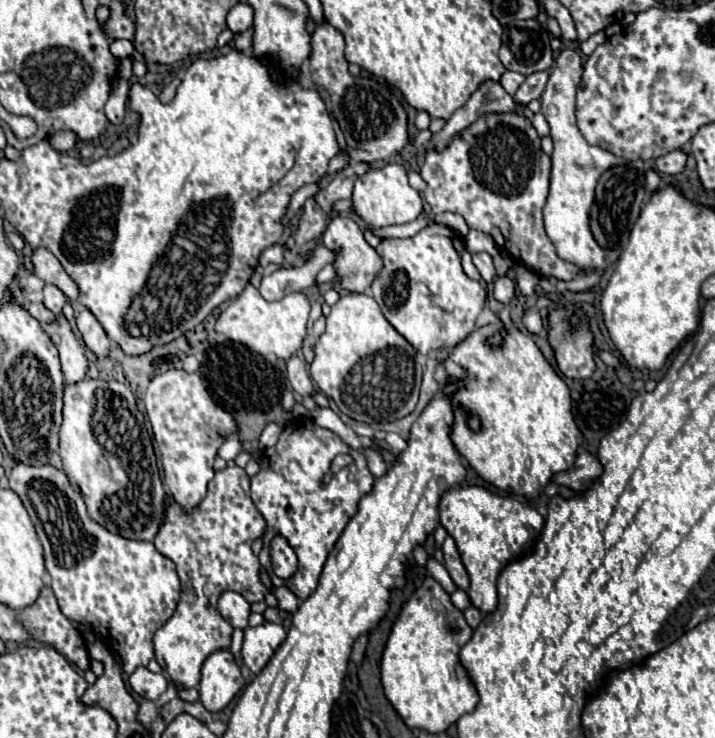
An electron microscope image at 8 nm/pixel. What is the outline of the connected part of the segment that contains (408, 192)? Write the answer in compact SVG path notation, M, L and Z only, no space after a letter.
M400 163L372 167L362 177L358 177L354 191L352 191L352 203L354 203L356 215L360 215L370 227L410 223L422 213L422 197L416 189L410 187L406 169Z

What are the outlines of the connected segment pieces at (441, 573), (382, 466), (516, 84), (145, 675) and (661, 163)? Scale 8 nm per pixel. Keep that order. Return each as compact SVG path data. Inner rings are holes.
M428 557L426 569L436 581L440 581L440 585L442 585L448 593L452 593L452 591L456 589L456 585L452 583L452 579L450 579L450 575L448 575L444 565L437 562L434 557Z
M366 449L364 455L366 455L366 459L368 459L368 469L370 469L370 473L372 473L376 479L378 479L378 477L384 477L388 467L386 467L386 463L382 461L382 457L378 455L378 451Z
M506 71L500 80L505 91L511 96L518 90L522 81L524 81L524 75L520 75L520 73L513 71Z
M138 667L132 675L130 675L130 685L132 689L142 695L144 699L150 699L150 701L156 701L168 687L168 681L164 675L158 675L158 673L152 673L148 671L146 667Z
M676 149L664 157L658 157L654 163L656 163L656 169L664 175L678 175L686 165L686 153L682 149Z

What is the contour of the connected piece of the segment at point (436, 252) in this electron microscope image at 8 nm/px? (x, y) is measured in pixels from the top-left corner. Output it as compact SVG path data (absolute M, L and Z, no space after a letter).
M430 223L414 237L382 239L376 247L384 265L370 285L372 297L390 325L422 355L452 349L466 339L486 303L486 289L464 273L454 239L450 227Z

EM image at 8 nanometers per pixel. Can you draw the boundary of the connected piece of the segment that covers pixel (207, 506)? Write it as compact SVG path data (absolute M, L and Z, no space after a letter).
M226 467L216 471L214 479L208 483L206 497L190 511L182 511L182 507L168 495L162 529L158 529L158 537L154 537L156 549L170 557L176 565L176 573L182 583L182 597L174 611L174 615L154 633L154 653L160 667L170 675L170 679L178 687L196 687L200 681L200 667L204 659L218 649L228 649L232 641L232 625L226 625L226 619L218 613L218 597L230 589L242 593L250 603L263 601L270 589L260 581L260 561L254 557L250 545L254 539L262 537L266 529L266 521L262 513L258 513L256 505L250 499L250 477L240 467Z

